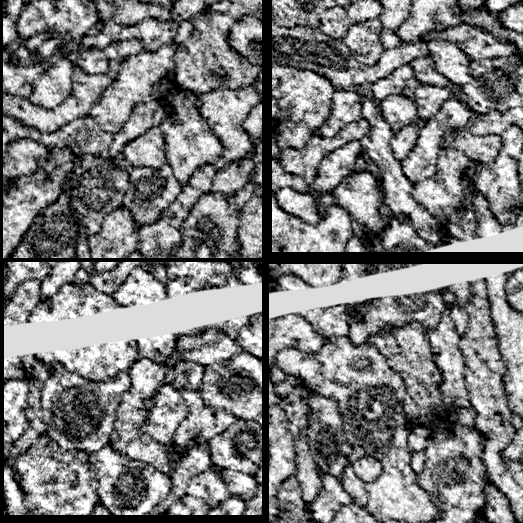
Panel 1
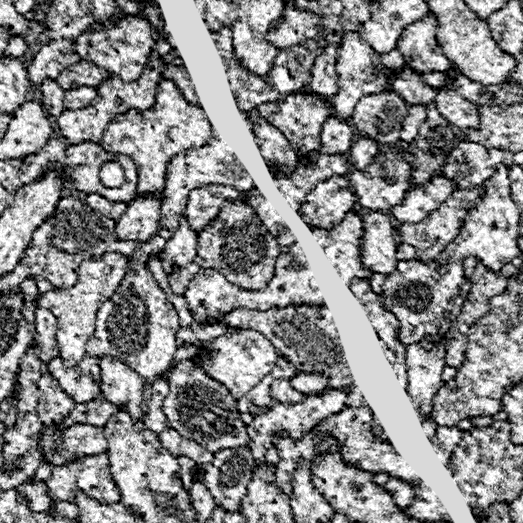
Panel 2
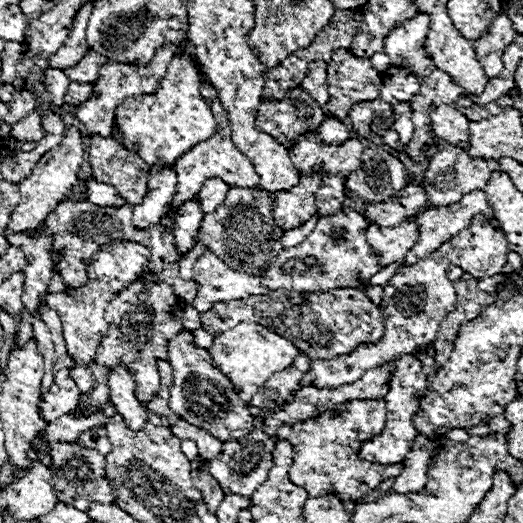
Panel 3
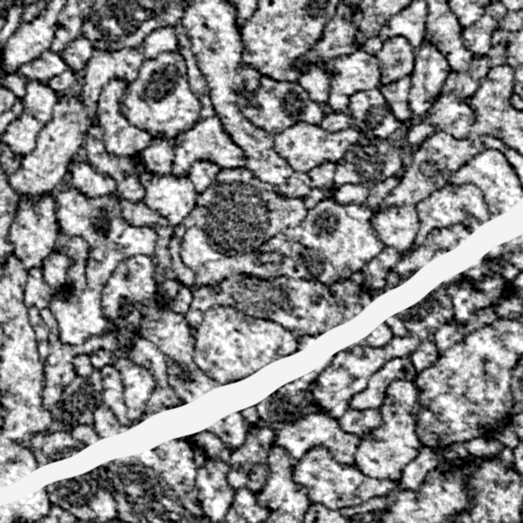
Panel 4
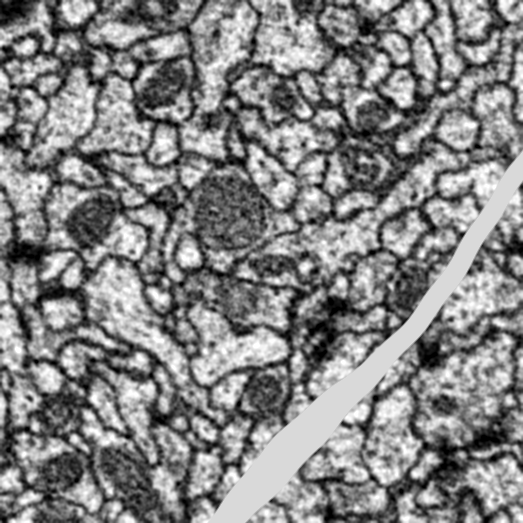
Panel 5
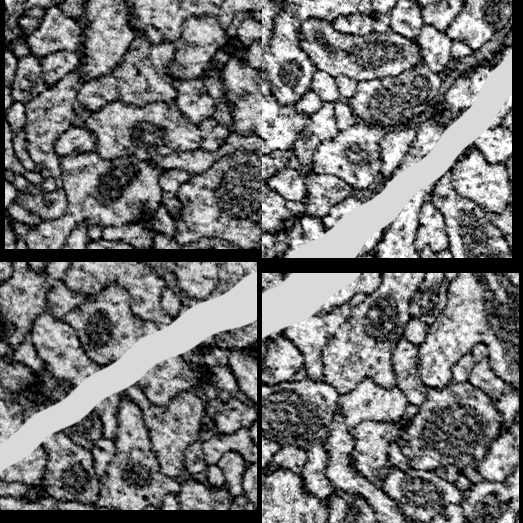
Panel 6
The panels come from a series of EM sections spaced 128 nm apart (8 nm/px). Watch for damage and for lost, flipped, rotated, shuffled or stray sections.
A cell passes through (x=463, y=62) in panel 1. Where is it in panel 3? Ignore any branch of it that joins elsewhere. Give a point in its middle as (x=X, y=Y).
(x=449, y=124)

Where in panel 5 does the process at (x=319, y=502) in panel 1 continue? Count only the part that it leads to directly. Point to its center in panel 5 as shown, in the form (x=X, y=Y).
(x=308, y=505)

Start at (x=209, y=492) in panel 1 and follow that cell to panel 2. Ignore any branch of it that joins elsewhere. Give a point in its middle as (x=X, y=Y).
(x=201, y=499)

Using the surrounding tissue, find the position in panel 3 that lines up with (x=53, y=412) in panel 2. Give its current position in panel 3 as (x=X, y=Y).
(x=60, y=408)

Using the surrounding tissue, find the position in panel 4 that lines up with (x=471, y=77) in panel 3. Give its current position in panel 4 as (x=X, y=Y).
(x=461, y=58)

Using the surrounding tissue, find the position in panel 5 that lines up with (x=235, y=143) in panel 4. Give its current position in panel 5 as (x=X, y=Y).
(x=231, y=145)

